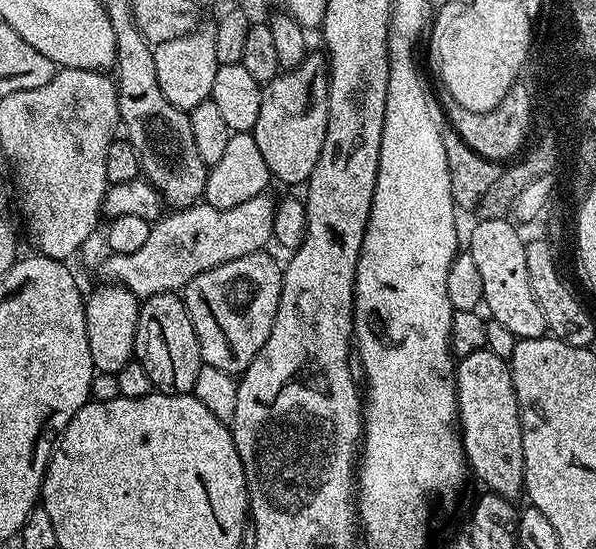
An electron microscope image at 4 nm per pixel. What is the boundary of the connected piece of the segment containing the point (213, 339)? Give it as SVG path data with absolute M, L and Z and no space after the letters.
M262 251L219 263L219 267L211 267L192 277L185 286L183 300L195 327L204 364L240 375L251 359L255 359L263 343L267 343L279 307L283 272L279 261L277 265L276 259L267 254Z

